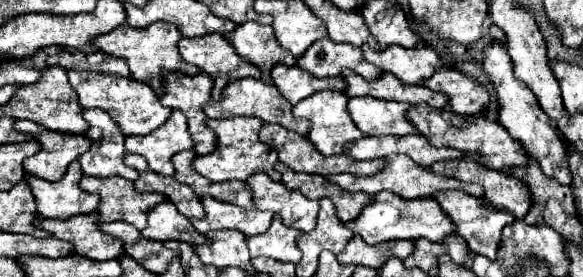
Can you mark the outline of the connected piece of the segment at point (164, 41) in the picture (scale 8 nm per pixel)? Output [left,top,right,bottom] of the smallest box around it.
[92,22,200,96]

